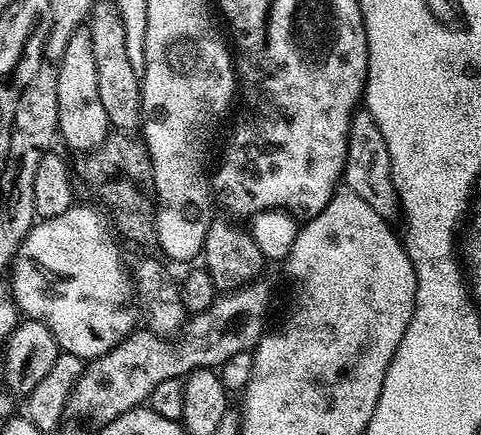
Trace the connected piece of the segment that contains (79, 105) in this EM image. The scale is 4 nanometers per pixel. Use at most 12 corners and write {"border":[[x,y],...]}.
{"border":[[86,30],[58,70],[58,131],[90,153],[111,131]]}

